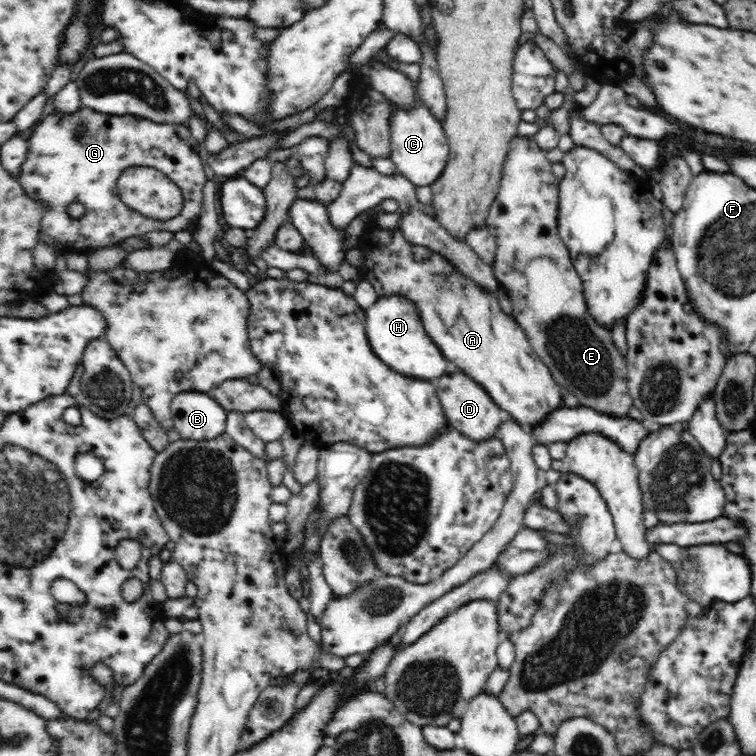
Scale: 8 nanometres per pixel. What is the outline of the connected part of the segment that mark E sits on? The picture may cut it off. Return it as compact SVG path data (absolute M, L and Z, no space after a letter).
M533 136L514 138L503 166L498 192L486 219L486 225L497 246L493 273L500 282L501 289L507 291L511 300L512 317L525 331L529 344L550 370L562 391L574 394L579 404L584 407L616 418L624 418L628 416L628 410L633 405L626 381L627 363L612 342L611 330L604 329L588 314L582 279L570 259L568 247L558 234L559 179L551 170L552 163L548 160L546 151L539 147Z

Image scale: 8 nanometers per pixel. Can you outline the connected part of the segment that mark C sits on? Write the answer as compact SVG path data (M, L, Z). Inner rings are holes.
M418 100L417 105L411 109L402 109L395 106L390 120L390 148L391 160L394 162L398 173L412 181L416 188L428 186L437 180L443 173L448 162L449 146L443 124L432 115L426 105Z

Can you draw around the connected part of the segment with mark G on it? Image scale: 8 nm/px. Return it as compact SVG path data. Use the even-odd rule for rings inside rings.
M80 107L71 115L64 113L50 113L38 121L27 134L28 152L19 172L18 181L22 185L28 197L33 198L46 207L42 216L41 232L50 236L54 242L63 245L64 251L88 252L110 244L118 244L130 237L142 237L154 230L166 230L166 232L180 232L186 229L188 224L199 218L204 212L204 184L206 184L206 172L202 167L202 159L198 152L190 145L191 132L187 125L152 122L137 115L111 115L100 113L96 109ZM131 166L150 166L168 175L172 182L180 187L183 196L183 207L176 218L165 221L143 218L137 212L123 206L117 189L117 180L120 173ZM72 202L83 204L86 212L79 219L72 219L66 213L66 208Z

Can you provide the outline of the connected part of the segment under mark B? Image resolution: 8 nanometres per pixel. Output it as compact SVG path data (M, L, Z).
M186 391L171 400L173 428L185 440L212 440L226 433L226 409L209 394Z

